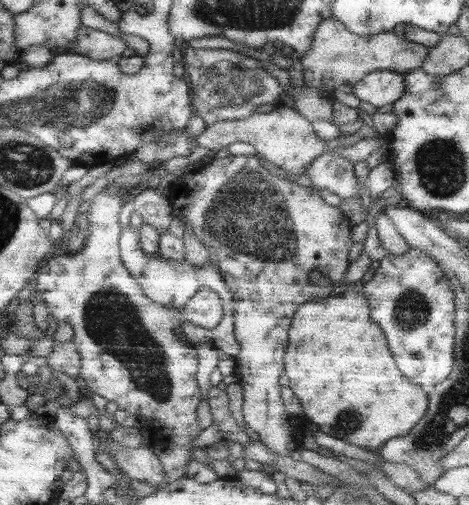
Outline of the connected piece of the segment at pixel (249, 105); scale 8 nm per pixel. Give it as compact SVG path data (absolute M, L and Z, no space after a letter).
M189 47L184 52L182 62L185 66L184 77L188 81L191 94L191 105L193 106L194 114L201 117L206 125L216 122L246 119L254 115L258 106L262 104L277 104L280 102L280 97L284 95L281 84L260 64L258 60L242 55L232 50L195 50Z

